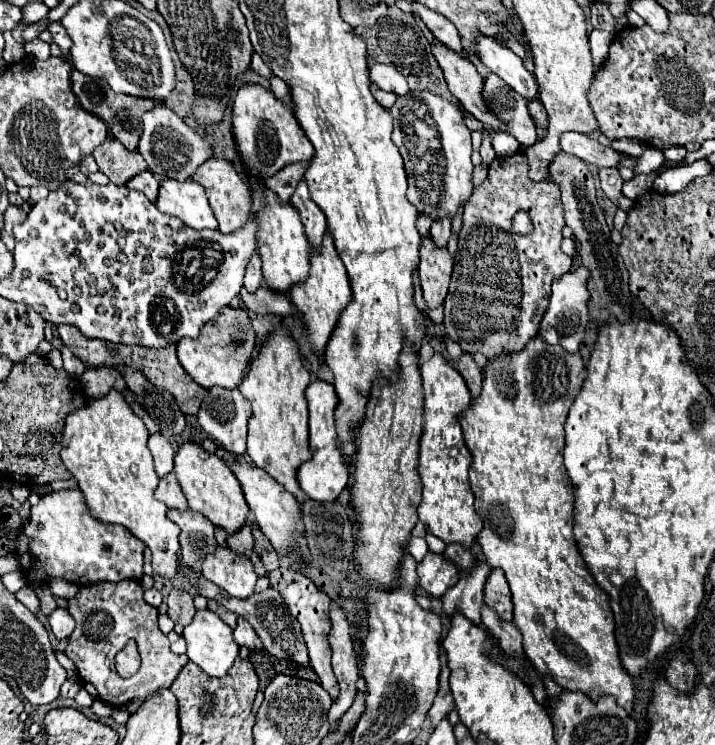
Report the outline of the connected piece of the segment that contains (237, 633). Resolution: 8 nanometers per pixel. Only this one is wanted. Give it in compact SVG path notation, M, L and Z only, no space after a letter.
M238 616L238 626L236 626L236 630L234 630L234 638L236 638L236 642L238 642L240 646L248 646L250 650L262 650L260 638L256 636L254 628L252 628L242 616Z

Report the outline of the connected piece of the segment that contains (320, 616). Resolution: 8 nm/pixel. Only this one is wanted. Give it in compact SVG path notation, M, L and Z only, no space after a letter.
M278 568L274 572L270 572L270 586L276 588L284 602L288 604L288 610L290 614L300 622L302 626L302 634L304 634L304 640L306 640L306 646L308 646L308 652L310 652L310 666L312 670L318 674L320 678L320 686L330 694L332 700L338 698L338 692L340 692L340 686L338 686L338 680L332 672L332 666L330 666L330 656L332 656L332 650L330 650L330 644L328 644L328 634L330 634L330 598L314 586L312 580L306 580L302 574L290 570L290 568Z

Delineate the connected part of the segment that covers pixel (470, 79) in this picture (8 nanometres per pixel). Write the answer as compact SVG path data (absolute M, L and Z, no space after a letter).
M436 40L432 44L432 52L444 72L448 90L460 100L464 110L472 114L476 120L480 120L486 128L506 132L506 122L502 122L496 114L492 114L482 98L484 78L478 74L474 64L470 60L464 60L460 54L448 50L446 46L440 46Z

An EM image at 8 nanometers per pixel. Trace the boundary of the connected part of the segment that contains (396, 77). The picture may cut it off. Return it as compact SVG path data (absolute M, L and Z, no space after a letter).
M372 64L370 66L370 80L386 90L386 92L392 92L396 96L404 96L408 92L408 84L406 84L406 78L390 64Z

